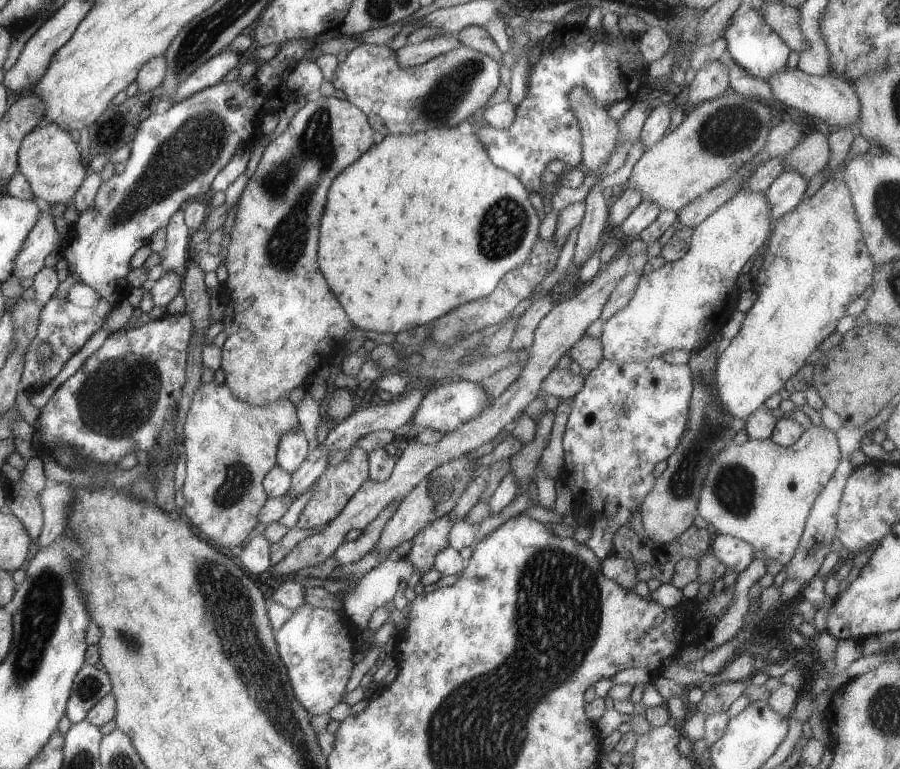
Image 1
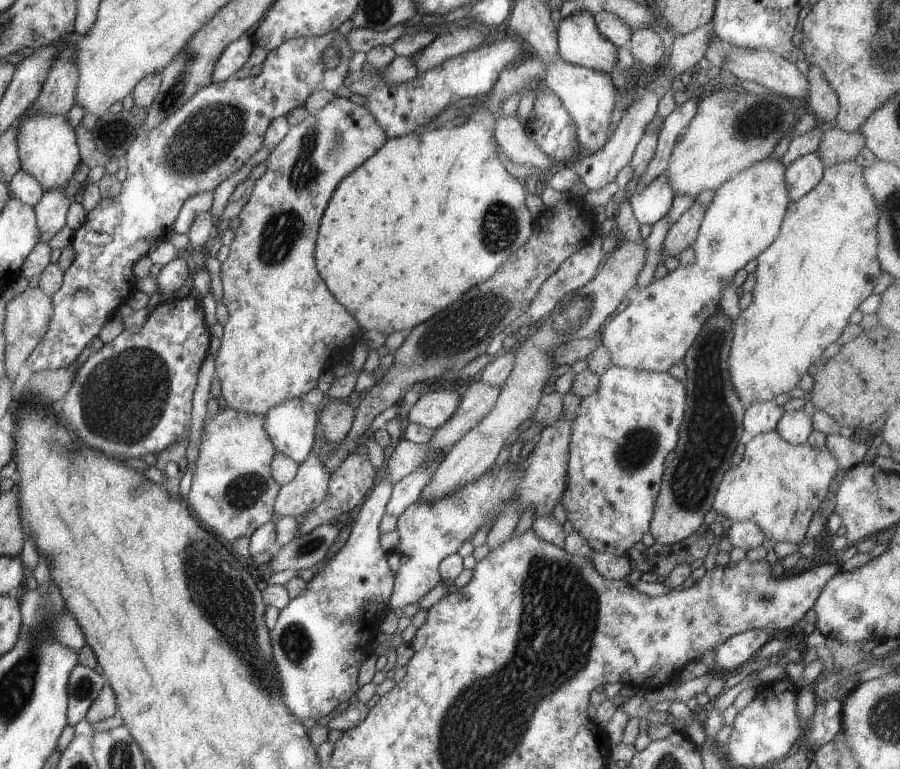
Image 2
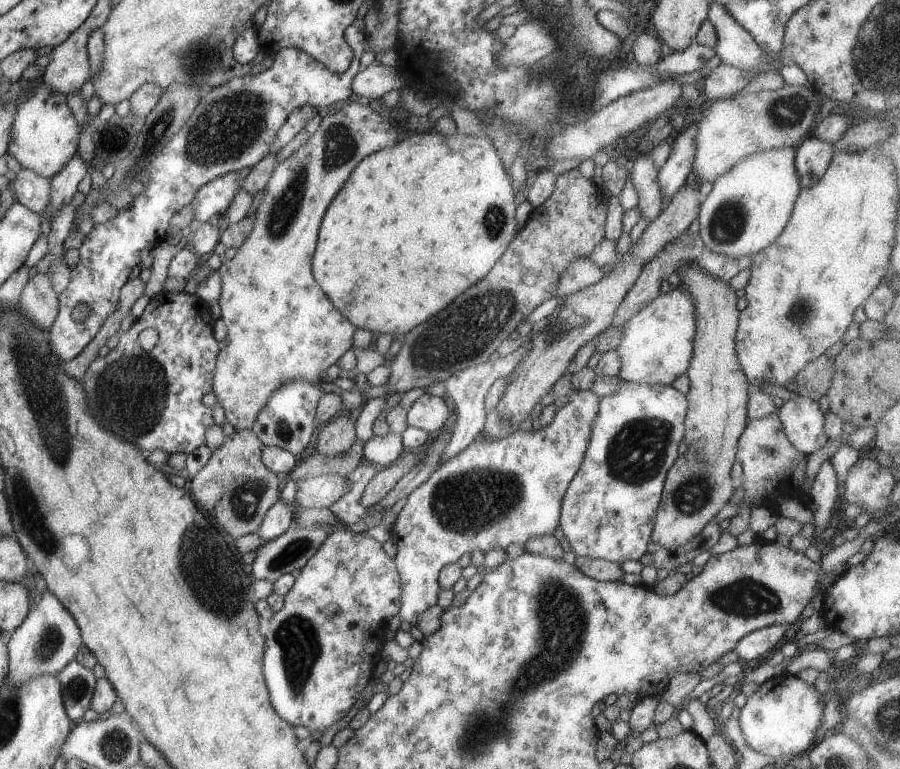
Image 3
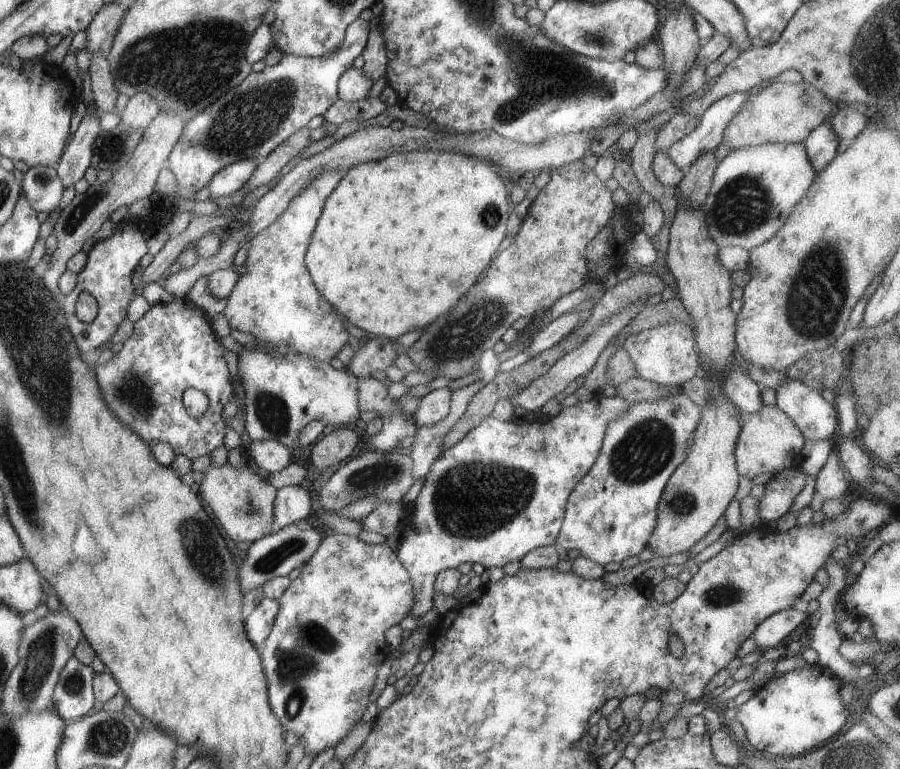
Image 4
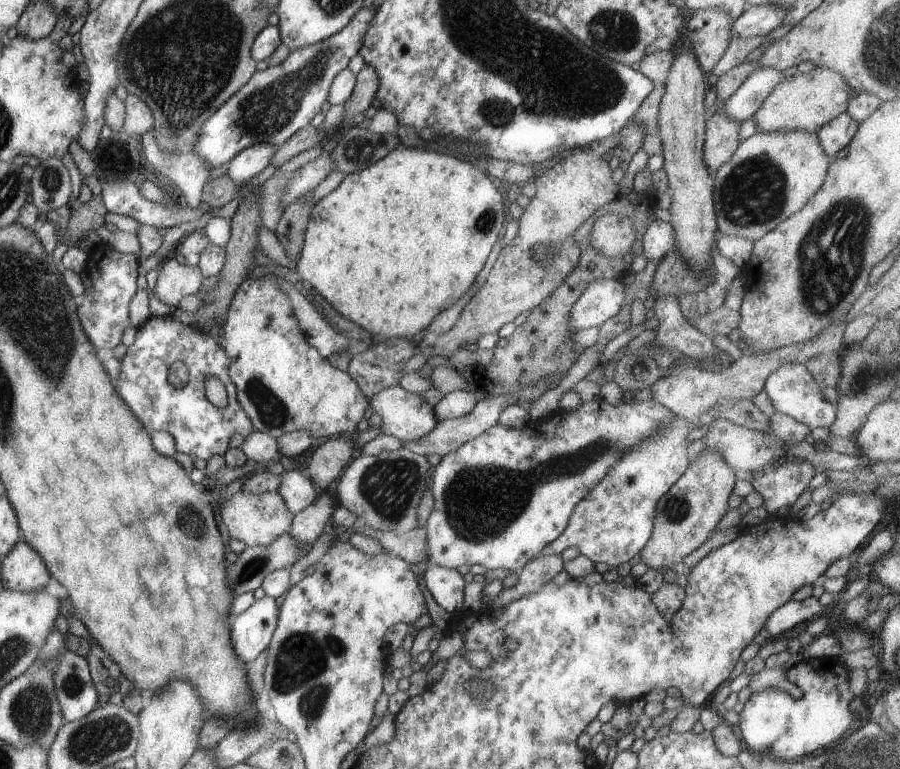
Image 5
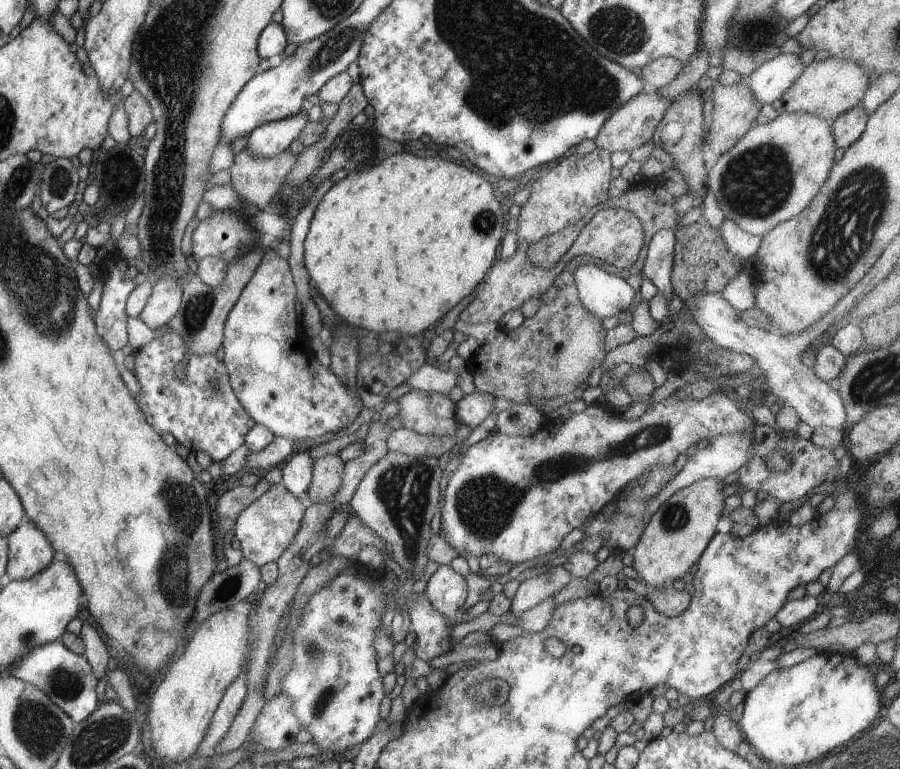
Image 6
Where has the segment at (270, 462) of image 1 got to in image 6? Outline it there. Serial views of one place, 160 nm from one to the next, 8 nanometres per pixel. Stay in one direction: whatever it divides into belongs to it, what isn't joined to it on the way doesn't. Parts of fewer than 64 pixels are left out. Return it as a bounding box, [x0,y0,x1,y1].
[233,482,307,569]

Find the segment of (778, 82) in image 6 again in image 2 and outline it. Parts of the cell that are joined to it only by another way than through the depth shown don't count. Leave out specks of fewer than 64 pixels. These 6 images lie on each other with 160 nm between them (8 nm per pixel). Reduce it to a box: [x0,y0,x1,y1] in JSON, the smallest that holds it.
[629,173,674,226]

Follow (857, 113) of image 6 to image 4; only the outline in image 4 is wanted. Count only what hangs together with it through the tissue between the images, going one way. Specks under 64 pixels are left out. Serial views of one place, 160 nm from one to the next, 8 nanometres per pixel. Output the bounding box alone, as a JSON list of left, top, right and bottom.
[803,119,840,174]

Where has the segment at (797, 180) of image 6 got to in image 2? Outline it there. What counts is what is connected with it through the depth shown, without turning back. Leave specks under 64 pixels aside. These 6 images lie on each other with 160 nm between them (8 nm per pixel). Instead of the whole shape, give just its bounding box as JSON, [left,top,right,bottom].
[602,158,791,372]

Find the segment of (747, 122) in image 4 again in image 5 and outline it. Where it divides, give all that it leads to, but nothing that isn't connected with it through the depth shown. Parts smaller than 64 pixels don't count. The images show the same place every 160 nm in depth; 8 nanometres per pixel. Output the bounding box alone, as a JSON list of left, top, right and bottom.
[753,68,854,132]

